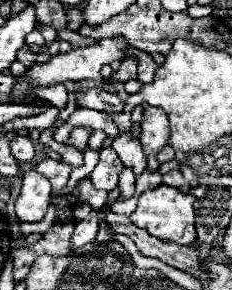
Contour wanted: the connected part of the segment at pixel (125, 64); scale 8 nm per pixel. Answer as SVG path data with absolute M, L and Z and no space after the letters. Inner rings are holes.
M125 57L121 61L119 71L111 77L115 81L127 81L127 79L135 79L137 77L137 57Z

